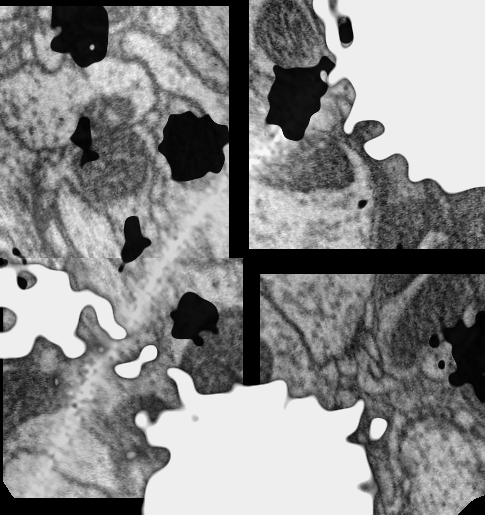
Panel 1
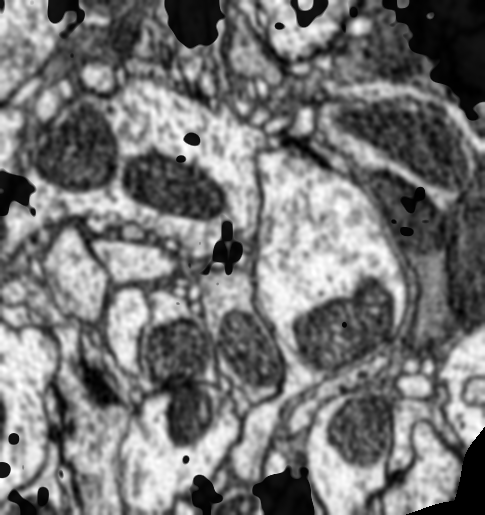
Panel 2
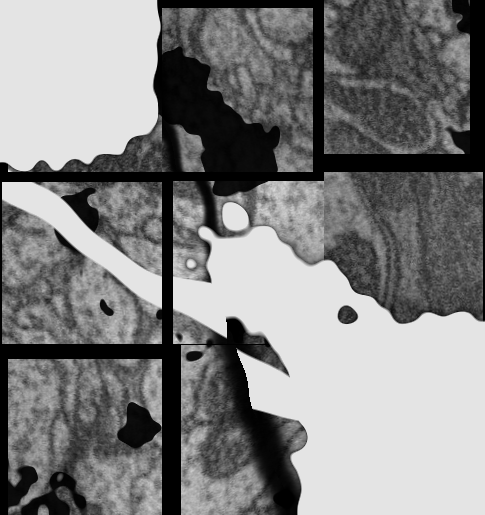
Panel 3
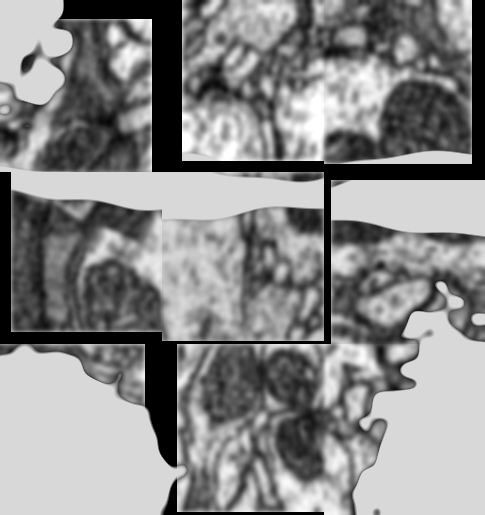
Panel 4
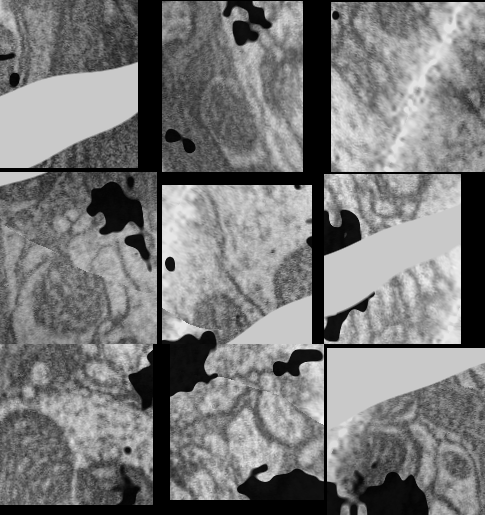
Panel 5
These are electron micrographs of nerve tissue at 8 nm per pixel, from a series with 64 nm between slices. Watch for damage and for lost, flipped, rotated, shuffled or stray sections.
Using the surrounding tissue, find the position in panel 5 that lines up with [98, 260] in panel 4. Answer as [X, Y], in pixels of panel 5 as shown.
[6, 32]

